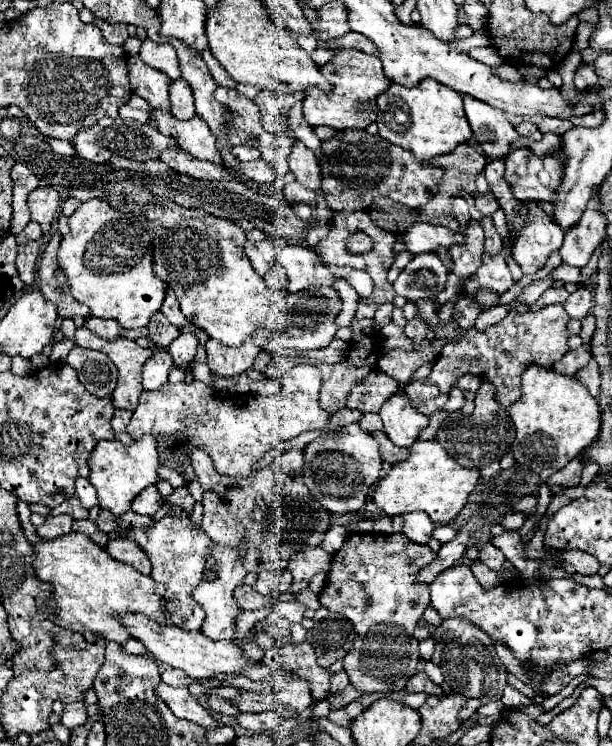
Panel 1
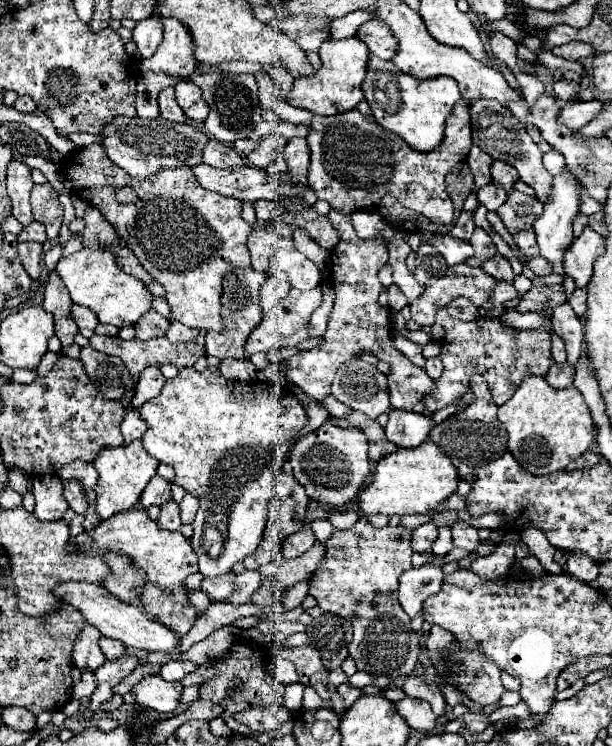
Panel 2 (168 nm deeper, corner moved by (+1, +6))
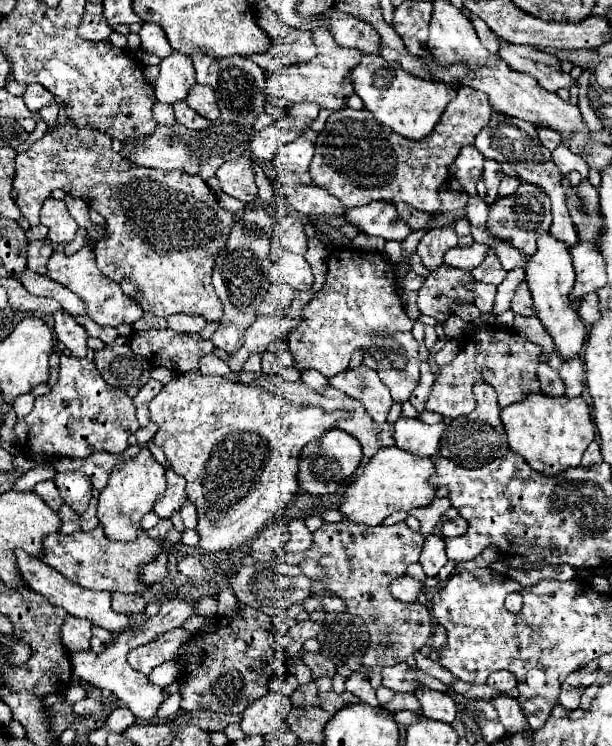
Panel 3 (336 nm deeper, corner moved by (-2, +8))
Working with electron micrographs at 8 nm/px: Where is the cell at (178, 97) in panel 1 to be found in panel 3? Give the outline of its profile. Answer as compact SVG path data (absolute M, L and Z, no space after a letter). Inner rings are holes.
M195 84L195 88L191 88L191 96L187 96L187 104L201 114L207 120L217 120L219 118L219 106L217 106L217 98L211 86L201 86Z

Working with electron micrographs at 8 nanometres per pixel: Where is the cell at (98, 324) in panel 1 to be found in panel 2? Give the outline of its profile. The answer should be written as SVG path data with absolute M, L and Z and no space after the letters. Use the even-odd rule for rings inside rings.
M72 306L72 318L74 322L78 324L78 328L88 328L88 330L94 330L96 324L98 324L98 318L96 314L92 314L92 310L88 310L86 306Z

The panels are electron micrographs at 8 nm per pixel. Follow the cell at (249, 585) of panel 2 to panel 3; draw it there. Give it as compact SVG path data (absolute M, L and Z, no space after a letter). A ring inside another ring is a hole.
M171 600L171 602L165 602L161 604L159 608L159 614L149 618L143 626L137 626L137 628L129 628L125 632L119 632L115 636L115 640L105 646L103 652L93 652L91 648L89 650L81 650L81 652L73 652L69 656L69 662L71 662L71 672L75 676L79 676L81 680L85 680L89 686L97 688L97 690L109 690L113 692L119 700L123 700L127 704L127 708L139 718L139 720L149 720L155 716L157 708L161 706L161 702L165 700L165 694L163 694L163 688L161 686L155 686L151 684L143 674L131 670L131 666L127 666L127 654L129 650L137 648L139 646L149 644L153 642L159 634L171 630L171 628L177 628L181 626L181 620L193 616L193 604L187 602L187 600Z

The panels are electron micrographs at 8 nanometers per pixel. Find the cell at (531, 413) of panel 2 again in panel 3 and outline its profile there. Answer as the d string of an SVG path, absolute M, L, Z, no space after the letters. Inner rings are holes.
M541 392L531 394L527 400L503 408L501 420L509 438L509 448L523 456L533 470L543 472L545 476L557 476L567 468L579 466L585 448L595 438L591 410L581 396L551 398Z

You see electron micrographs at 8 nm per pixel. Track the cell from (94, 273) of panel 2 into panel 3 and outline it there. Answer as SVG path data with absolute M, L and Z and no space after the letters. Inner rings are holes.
M83 248L77 254L69 256L67 260L49 260L47 264L47 278L59 282L61 286L75 292L87 306L87 316L97 322L99 326L119 326L119 324L133 324L143 316L143 310L123 294L121 286L113 280L107 280L95 266L95 256L91 248Z

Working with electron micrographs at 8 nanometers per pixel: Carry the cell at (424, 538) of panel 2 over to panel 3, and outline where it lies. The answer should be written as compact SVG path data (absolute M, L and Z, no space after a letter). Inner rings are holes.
M427 536L425 538L425 544L423 544L423 552L421 552L421 558L419 558L419 564L423 566L425 574L431 578L431 576L437 576L439 570L447 564L447 556L445 556L445 542L441 536Z

